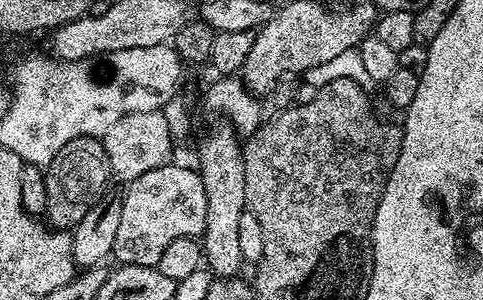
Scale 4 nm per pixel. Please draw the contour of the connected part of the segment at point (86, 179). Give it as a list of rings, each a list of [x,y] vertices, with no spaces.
[[[98,137],[69,139],[69,143],[65,143],[65,147],[61,147],[61,151],[57,151],[50,165],[46,166],[45,174],[45,217],[60,231],[74,230],[75,225],[81,223],[81,219],[85,219],[85,211],[89,211],[89,207],[97,204],[108,192],[107,181],[112,180],[109,155],[105,155],[105,147]]]

